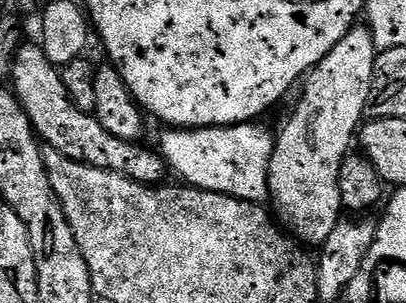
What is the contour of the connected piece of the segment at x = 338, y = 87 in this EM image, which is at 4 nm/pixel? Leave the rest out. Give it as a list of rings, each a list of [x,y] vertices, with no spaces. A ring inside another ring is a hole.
[[[363,25],[352,27],[339,44],[311,68],[291,120],[284,125],[283,132],[278,132],[269,161],[267,189],[270,202],[275,202],[273,211],[278,222],[300,244],[322,245],[341,221],[339,214],[344,214],[339,188],[341,161],[352,150],[353,140],[367,114],[376,54],[370,30]]]

